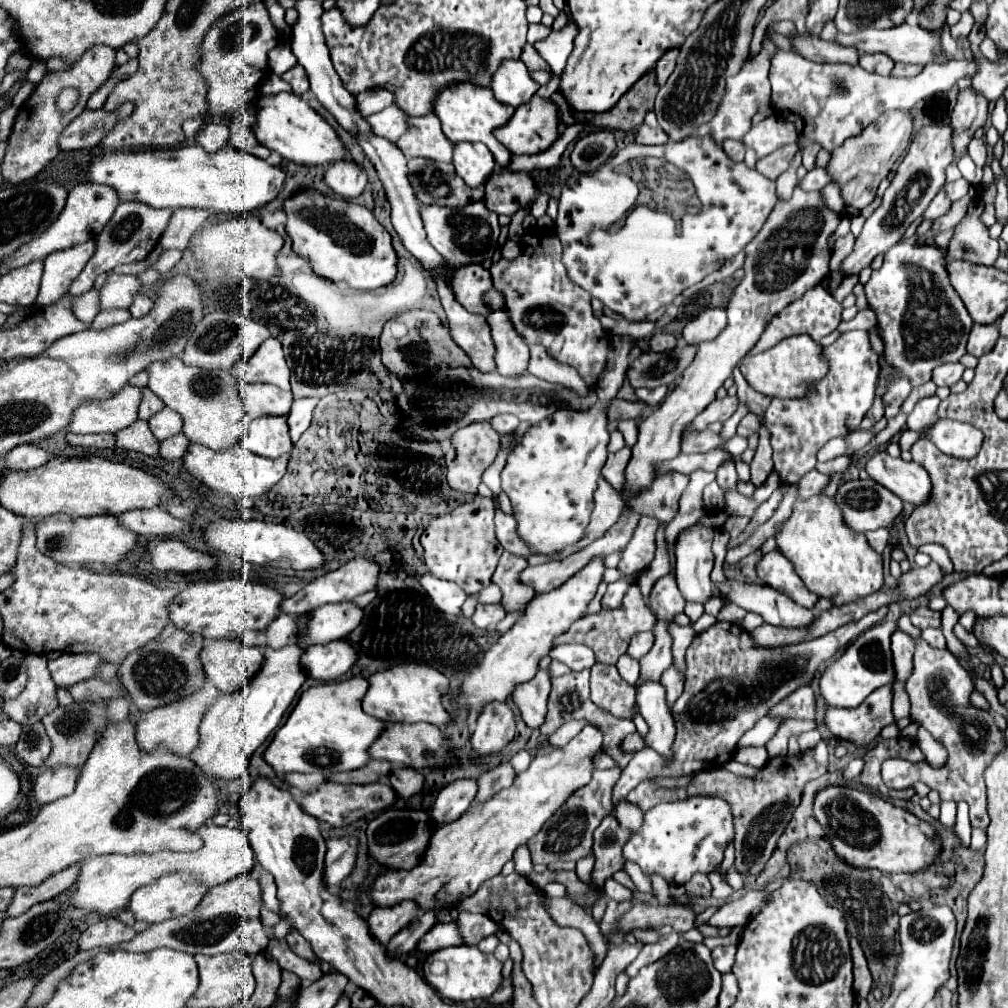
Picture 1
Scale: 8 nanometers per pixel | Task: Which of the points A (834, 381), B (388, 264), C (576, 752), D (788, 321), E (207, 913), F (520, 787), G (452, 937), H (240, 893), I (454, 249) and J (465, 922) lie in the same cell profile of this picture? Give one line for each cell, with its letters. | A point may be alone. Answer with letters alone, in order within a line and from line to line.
A
B
C F
D
E H
G
I
J

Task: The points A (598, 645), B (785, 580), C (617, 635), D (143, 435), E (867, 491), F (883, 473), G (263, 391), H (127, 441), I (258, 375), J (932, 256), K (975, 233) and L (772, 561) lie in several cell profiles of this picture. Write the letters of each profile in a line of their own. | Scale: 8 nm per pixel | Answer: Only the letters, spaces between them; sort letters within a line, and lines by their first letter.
A C
B L
D H
E
F
G
I
J
K

